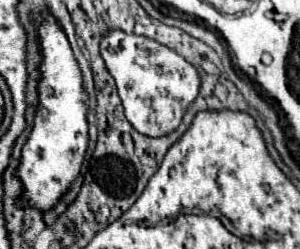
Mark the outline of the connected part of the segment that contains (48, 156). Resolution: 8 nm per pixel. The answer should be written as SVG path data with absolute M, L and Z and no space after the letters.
M51 16L39 26L41 36L41 80L39 80L39 110L35 114L33 132L23 146L21 166L17 176L25 184L25 198L39 210L49 210L79 174L87 148L87 106L81 70L73 58L67 36Z

